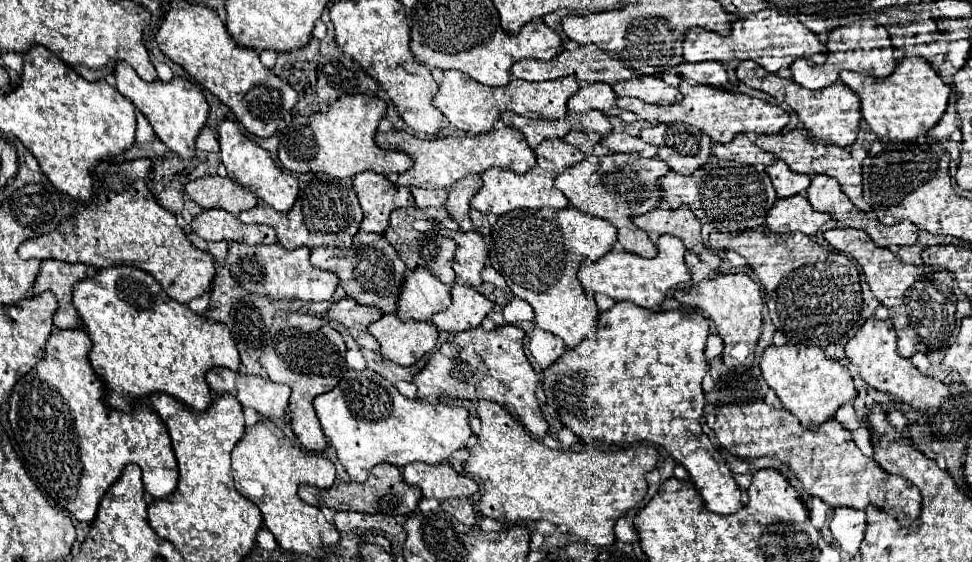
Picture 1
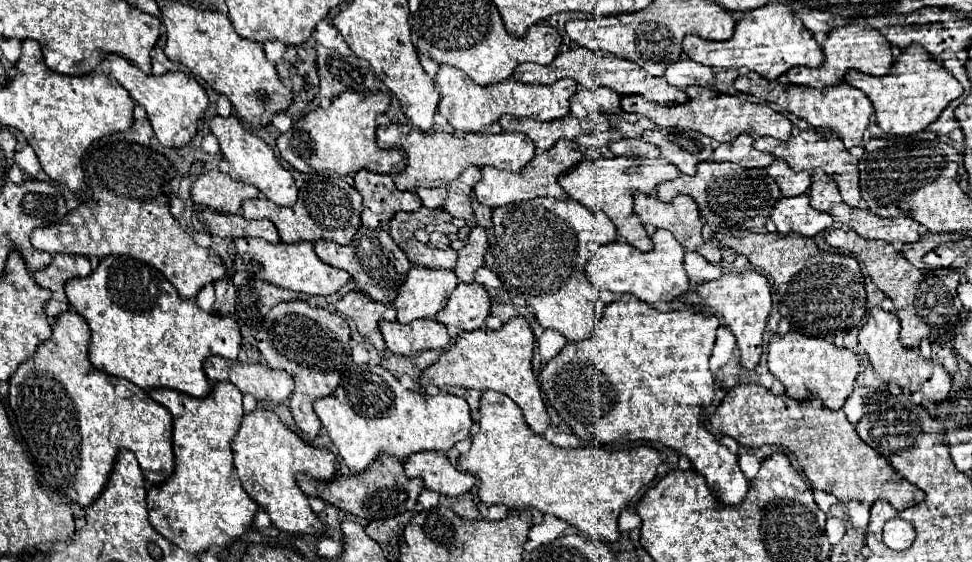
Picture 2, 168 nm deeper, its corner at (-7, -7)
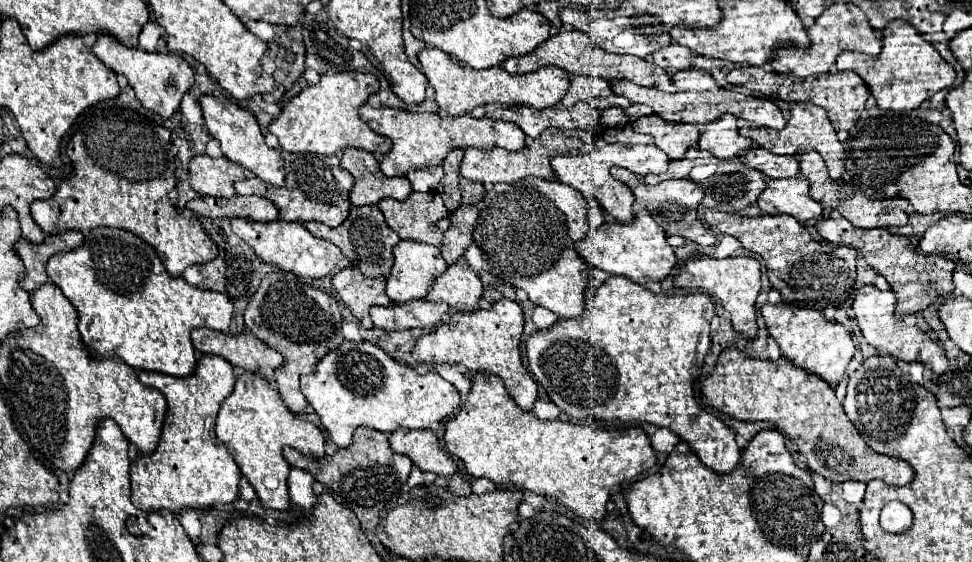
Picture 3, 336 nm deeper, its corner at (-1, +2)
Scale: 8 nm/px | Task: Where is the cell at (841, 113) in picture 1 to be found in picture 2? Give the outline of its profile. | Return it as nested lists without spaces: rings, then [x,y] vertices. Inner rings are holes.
[[[846,83],[836,85],[836,87],[828,87],[828,89],[818,89],[822,91],[820,97],[796,97],[792,99],[790,105],[790,113],[794,113],[796,117],[804,119],[808,125],[812,125],[818,131],[830,131],[834,135],[838,135],[838,139],[842,139],[842,143],[846,145],[846,149],[852,149],[856,145],[862,143],[862,133],[866,131],[870,117],[874,113],[870,99],[856,87],[850,87]]]

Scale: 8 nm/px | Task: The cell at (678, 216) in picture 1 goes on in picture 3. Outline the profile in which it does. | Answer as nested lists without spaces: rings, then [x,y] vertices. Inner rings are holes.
[[[613,167],[611,174],[632,190],[634,198],[636,198],[636,204],[646,208],[652,214],[652,218],[658,222],[658,226],[662,226],[662,230],[666,234],[676,234],[676,236],[694,240],[700,246],[716,244],[716,236],[710,234],[702,226],[702,222],[698,220],[698,206],[704,198],[702,186],[698,186],[696,182],[686,182],[686,180],[666,180],[666,182],[660,182],[656,186],[648,186],[640,176],[620,167]]]

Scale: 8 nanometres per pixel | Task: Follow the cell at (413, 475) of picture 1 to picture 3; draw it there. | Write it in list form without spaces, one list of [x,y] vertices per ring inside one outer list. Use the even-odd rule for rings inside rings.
[[[396,430],[388,440],[394,452],[406,454],[424,472],[434,472],[438,476],[456,472],[456,462],[440,448],[432,430]]]

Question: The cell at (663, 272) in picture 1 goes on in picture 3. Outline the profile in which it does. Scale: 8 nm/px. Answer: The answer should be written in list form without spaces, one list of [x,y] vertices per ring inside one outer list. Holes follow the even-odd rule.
[[[638,210],[630,224],[614,220],[590,230],[588,236],[576,244],[576,252],[580,252],[592,266],[606,270],[608,274],[626,276],[636,284],[648,284],[650,280],[660,282],[676,270],[674,250],[668,246],[664,230],[654,222],[648,210]]]

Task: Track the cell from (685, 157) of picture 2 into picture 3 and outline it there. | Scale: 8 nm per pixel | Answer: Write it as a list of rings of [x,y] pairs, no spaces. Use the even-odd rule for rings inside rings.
[[[656,114],[638,118],[632,123],[632,127],[638,133],[652,136],[654,144],[662,148],[670,160],[684,158],[686,150],[690,146],[696,146],[698,136],[700,136],[694,124],[666,122]]]

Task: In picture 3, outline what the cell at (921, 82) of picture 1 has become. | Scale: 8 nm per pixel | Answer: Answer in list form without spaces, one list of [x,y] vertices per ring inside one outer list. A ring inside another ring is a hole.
[[[902,20],[890,22],[882,30],[882,36],[883,46],[878,56],[870,58],[860,52],[842,52],[836,60],[838,70],[854,70],[864,78],[872,96],[876,98],[876,104],[882,110],[902,112],[920,108],[922,102],[932,98],[932,94],[936,94],[942,88],[948,88],[954,82],[954,68],[938,54],[938,50],[932,44],[922,38],[919,32],[913,28],[906,30]]]

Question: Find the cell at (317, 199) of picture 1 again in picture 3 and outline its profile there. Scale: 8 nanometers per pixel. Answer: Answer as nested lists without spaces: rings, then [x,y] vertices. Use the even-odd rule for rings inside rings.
[[[302,154],[290,164],[290,170],[286,174],[286,184],[282,188],[270,186],[256,176],[234,182],[234,188],[242,196],[260,194],[260,196],[272,200],[280,210],[280,218],[286,222],[316,220],[316,222],[324,222],[328,226],[340,226],[350,214],[348,194],[350,194],[352,184],[354,184],[352,174],[340,166],[340,160],[336,156]]]

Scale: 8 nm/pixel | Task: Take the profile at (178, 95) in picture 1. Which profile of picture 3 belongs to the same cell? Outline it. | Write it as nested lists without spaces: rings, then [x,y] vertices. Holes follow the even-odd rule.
[[[98,34],[92,46],[92,52],[116,74],[126,76],[128,84],[134,88],[136,98],[142,102],[144,108],[164,118],[170,118],[180,108],[182,96],[194,84],[194,70],[178,54],[160,54],[160,52],[146,52],[142,48],[128,48],[128,46],[122,46],[122,42],[110,38],[108,34]]]

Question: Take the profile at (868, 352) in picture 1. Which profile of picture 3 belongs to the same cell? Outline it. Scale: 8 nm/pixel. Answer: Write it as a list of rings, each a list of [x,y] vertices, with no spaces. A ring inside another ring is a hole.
[[[866,284],[858,290],[854,302],[852,302],[852,310],[854,310],[854,318],[864,334],[864,340],[874,346],[876,350],[880,350],[882,354],[894,356],[896,360],[904,360],[904,362],[922,362],[926,366],[930,366],[936,374],[944,372],[948,366],[948,358],[944,348],[934,342],[924,330],[920,330],[918,326],[908,326],[904,324],[900,318],[896,318],[894,314],[894,292],[892,290],[878,290],[872,284]]]

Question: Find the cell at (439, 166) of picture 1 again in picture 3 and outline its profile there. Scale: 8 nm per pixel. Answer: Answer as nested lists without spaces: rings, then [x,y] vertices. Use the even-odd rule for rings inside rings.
[[[368,102],[360,106],[358,110],[360,118],[382,136],[388,136],[392,140],[392,150],[384,154],[380,162],[380,170],[384,176],[404,176],[410,170],[422,170],[428,166],[438,166],[446,154],[454,148],[490,148],[500,146],[506,150],[522,150],[526,144],[526,134],[510,122],[504,120],[490,120],[490,118],[472,118],[468,114],[464,116],[438,116],[432,112],[408,112],[400,108],[372,108]]]

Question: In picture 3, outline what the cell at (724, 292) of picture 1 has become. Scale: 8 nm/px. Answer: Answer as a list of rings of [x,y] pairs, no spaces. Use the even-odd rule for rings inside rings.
[[[694,254],[684,262],[682,270],[674,276],[674,284],[684,290],[698,288],[700,292],[714,296],[724,306],[724,310],[728,310],[732,324],[740,334],[744,334],[748,338],[756,336],[758,326],[756,326],[754,304],[756,304],[756,296],[760,292],[760,264],[756,258],[736,256],[736,258],[718,260],[718,258],[710,258],[704,254],[698,254],[698,256]]]

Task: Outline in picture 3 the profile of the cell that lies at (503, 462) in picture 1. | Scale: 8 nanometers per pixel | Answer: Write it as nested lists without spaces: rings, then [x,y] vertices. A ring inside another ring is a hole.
[[[474,372],[472,388],[458,414],[446,422],[446,450],[458,456],[466,472],[474,478],[490,478],[504,488],[526,488],[536,494],[558,498],[562,506],[572,510],[584,521],[601,521],[606,514],[606,502],[610,488],[618,482],[632,480],[634,476],[650,470],[656,464],[648,434],[640,426],[628,426],[624,430],[604,430],[588,424],[572,424],[562,420],[540,420],[532,412],[520,410],[520,406],[508,394],[504,382],[496,374]]]

